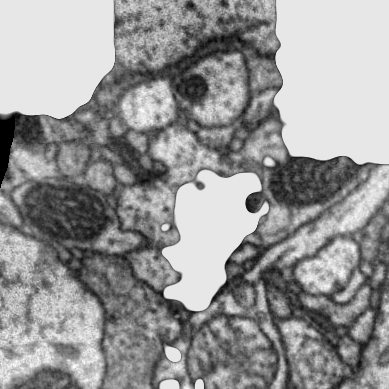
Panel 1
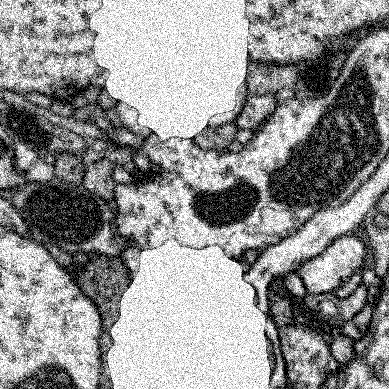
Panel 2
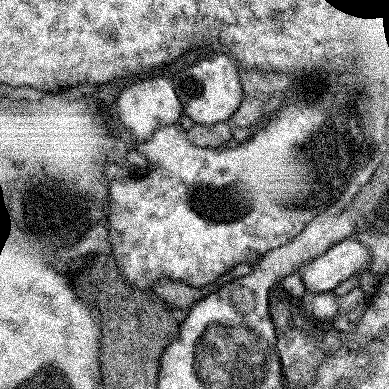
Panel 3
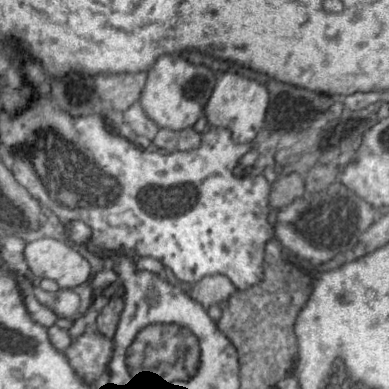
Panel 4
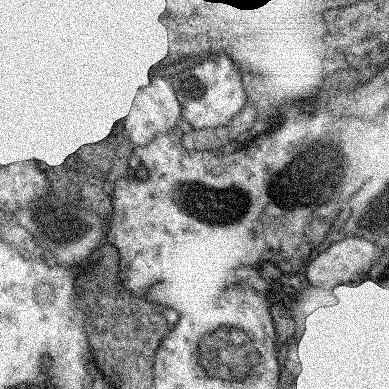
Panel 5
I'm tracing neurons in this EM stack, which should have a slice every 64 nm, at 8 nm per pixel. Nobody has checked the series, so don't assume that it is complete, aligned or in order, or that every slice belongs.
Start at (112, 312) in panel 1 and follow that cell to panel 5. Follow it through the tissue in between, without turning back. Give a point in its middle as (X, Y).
(123, 332)

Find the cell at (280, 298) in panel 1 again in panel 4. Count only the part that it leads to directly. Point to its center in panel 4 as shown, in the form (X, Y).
(106, 321)

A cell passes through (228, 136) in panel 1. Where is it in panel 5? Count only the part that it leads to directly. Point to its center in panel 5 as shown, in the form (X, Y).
(204, 140)

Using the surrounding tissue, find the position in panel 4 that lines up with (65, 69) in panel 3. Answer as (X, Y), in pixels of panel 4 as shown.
(322, 72)

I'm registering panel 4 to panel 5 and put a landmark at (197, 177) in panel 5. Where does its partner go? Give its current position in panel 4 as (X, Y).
(187, 175)

